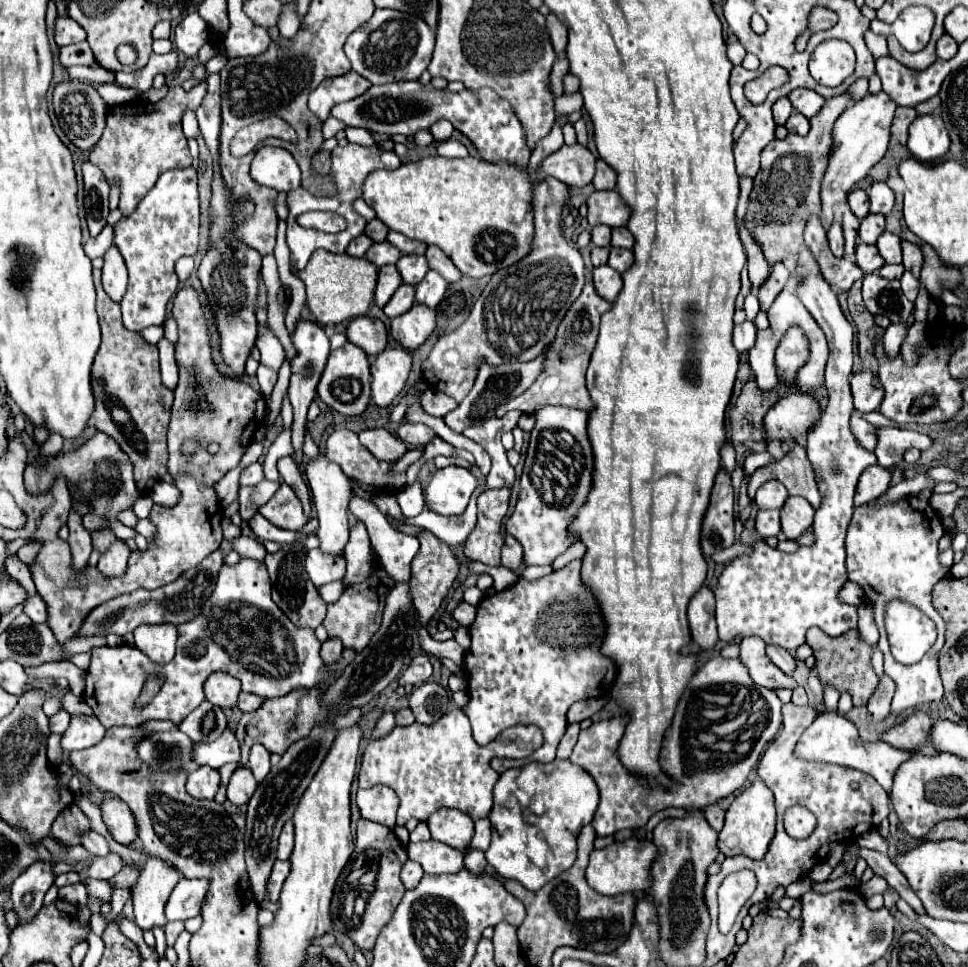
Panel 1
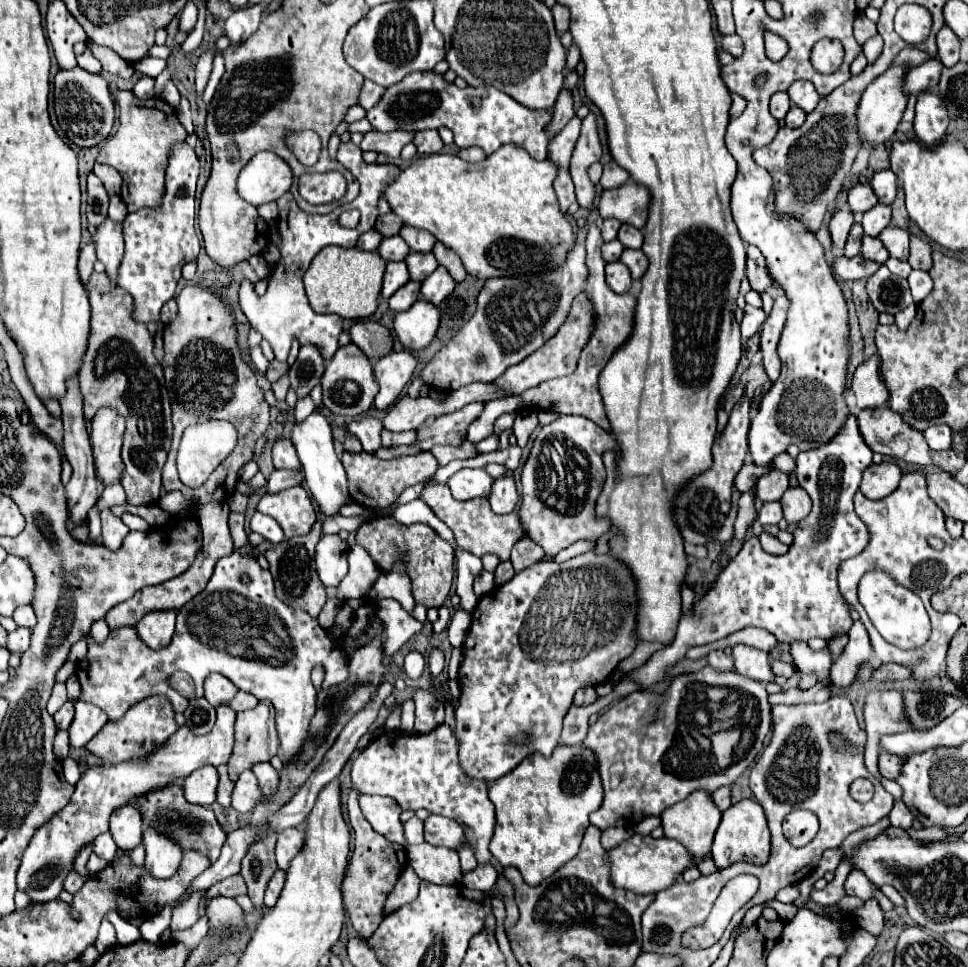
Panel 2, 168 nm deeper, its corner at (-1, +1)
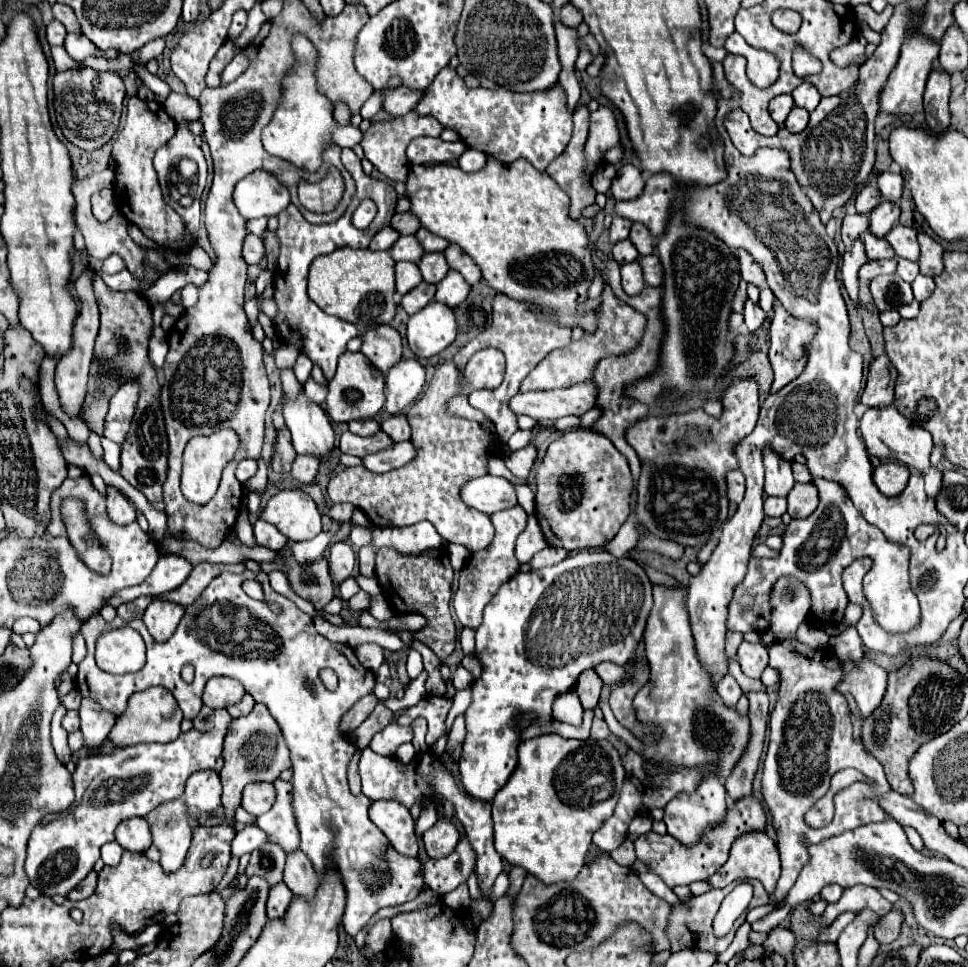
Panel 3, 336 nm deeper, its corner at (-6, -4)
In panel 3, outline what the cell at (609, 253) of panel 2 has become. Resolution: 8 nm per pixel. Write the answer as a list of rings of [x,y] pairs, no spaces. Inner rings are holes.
[[[629,239],[615,243],[615,245],[613,245],[613,249],[611,249],[611,255],[613,255],[613,259],[615,259],[619,265],[631,263],[631,261],[635,261],[635,259],[639,257],[637,249],[633,247],[633,243],[631,243]]]

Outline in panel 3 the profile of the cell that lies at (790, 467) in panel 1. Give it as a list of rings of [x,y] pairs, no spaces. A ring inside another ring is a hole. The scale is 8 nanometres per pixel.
[[[731,471],[727,475],[727,495],[731,501],[739,503],[745,495],[745,477],[741,477],[741,471]]]

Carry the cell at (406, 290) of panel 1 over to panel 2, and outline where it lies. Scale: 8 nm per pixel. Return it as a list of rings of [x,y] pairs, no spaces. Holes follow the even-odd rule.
[[[410,280],[408,284],[404,284],[400,290],[396,290],[394,292],[394,296],[388,300],[388,304],[390,304],[390,308],[394,310],[394,312],[404,312],[404,310],[408,310],[418,298],[420,298],[420,282],[414,282],[414,280]]]

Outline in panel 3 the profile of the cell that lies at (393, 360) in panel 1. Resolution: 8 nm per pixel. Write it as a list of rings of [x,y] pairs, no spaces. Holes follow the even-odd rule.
[[[401,359],[385,375],[385,411],[391,415],[405,411],[421,393],[425,383],[425,369],[415,359]]]

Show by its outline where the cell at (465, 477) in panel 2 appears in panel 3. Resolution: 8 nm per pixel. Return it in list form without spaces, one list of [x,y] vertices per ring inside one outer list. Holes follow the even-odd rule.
[[[483,475],[483,477],[475,477],[475,479],[467,481],[461,487],[461,499],[469,507],[479,509],[487,515],[501,511],[501,509],[509,509],[517,503],[513,485],[509,481],[505,481],[501,477],[493,477],[493,475]]]

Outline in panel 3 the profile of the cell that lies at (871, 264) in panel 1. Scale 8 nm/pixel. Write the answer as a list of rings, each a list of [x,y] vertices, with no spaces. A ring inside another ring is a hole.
[[[865,231],[865,233],[861,235],[861,241],[865,243],[865,251],[867,251],[867,257],[869,257],[871,261],[893,259],[893,257],[895,257],[893,247],[891,247],[885,239],[877,239],[877,237],[871,235],[869,231]]]

